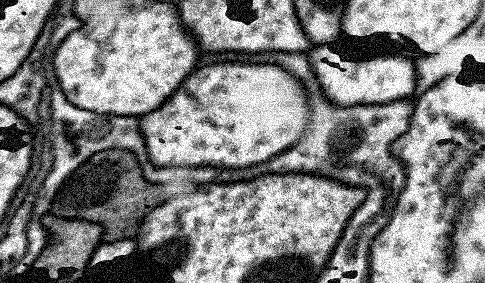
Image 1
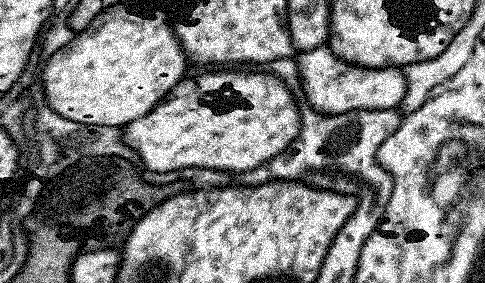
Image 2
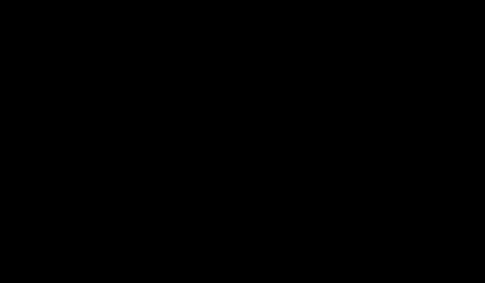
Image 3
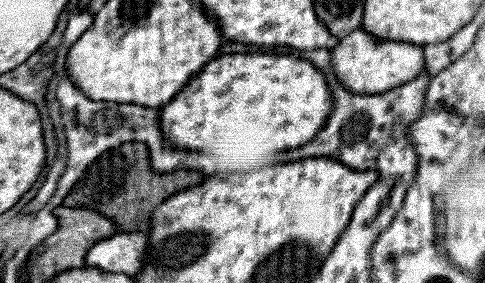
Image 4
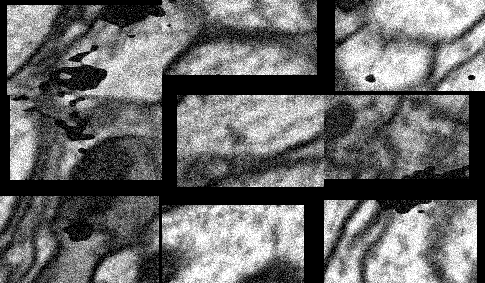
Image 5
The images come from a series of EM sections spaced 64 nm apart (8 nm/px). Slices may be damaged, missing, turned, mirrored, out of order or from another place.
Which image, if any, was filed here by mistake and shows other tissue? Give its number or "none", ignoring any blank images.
none

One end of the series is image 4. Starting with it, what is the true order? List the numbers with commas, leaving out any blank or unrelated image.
4, 5, 1, 2

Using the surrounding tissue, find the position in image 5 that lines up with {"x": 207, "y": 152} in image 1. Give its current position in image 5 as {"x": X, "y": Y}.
{"x": 220, "y": 151}

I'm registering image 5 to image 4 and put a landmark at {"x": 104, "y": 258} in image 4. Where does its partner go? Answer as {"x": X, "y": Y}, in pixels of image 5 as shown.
{"x": 109, "y": 274}

